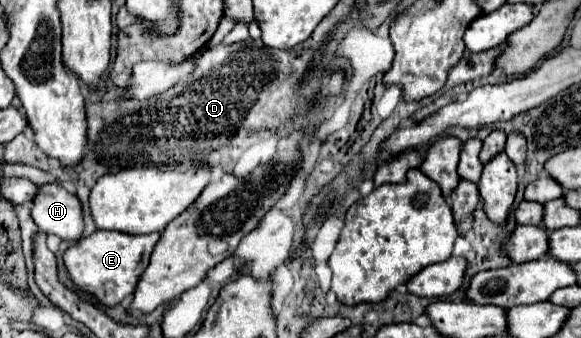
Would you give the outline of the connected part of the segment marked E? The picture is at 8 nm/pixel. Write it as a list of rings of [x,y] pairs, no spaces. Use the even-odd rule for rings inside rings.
[[[95,231],[89,237],[75,241],[65,251],[63,259],[69,269],[71,279],[87,295],[93,295],[99,303],[111,307],[111,305],[121,303],[127,295],[135,291],[137,281],[141,273],[145,271],[157,241],[159,241],[159,233],[127,235],[127,233],[117,233],[117,231]]]

